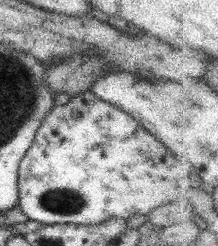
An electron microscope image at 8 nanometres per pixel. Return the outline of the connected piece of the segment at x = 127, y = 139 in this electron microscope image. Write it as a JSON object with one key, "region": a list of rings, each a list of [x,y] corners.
{"region":[[[85,90],[69,97],[65,104],[53,106],[35,131],[33,144],[18,165],[17,205],[27,219],[42,225],[97,225],[109,218],[150,213],[159,205],[180,199],[182,189],[187,189],[187,194],[192,195],[192,189],[201,184],[201,177],[191,162],[182,164],[175,161],[174,155],[128,113]]]}

